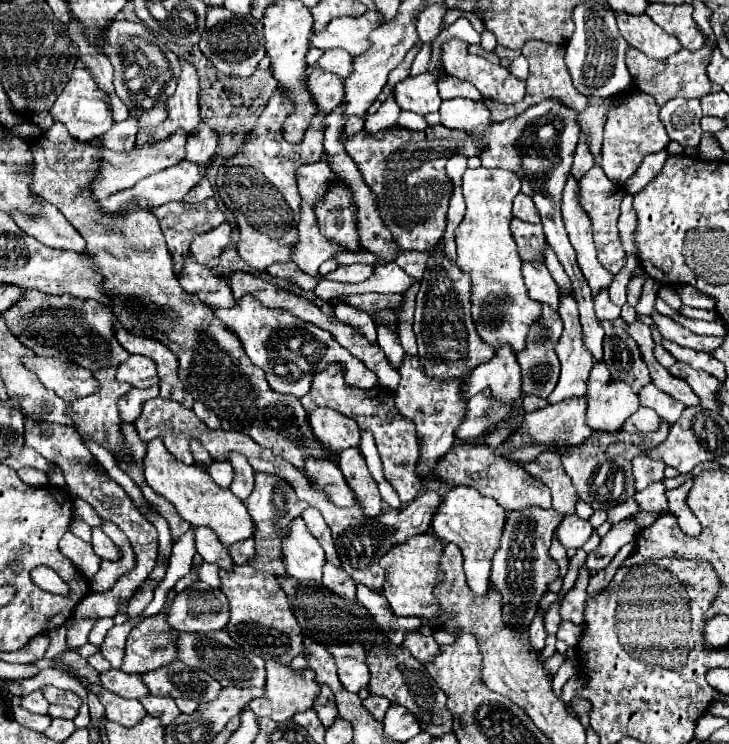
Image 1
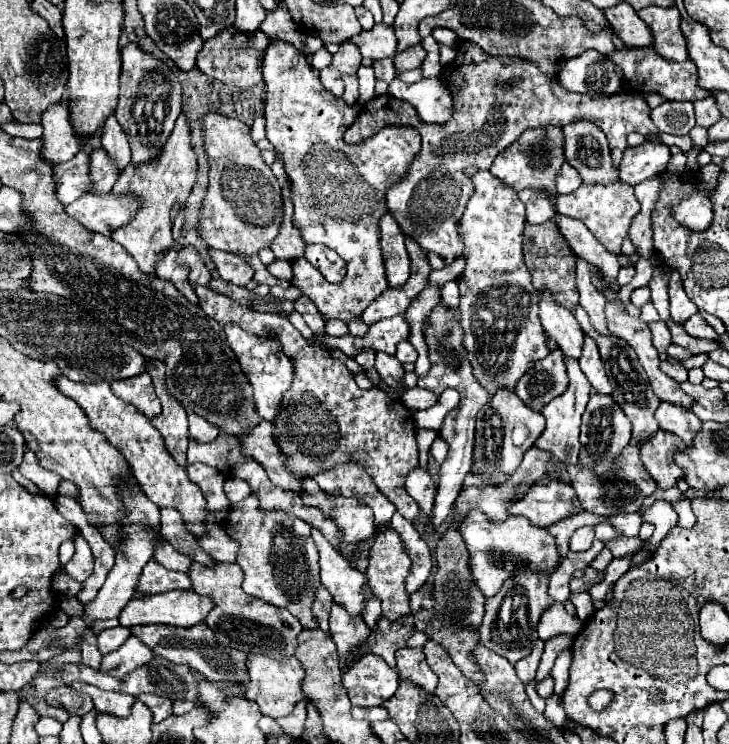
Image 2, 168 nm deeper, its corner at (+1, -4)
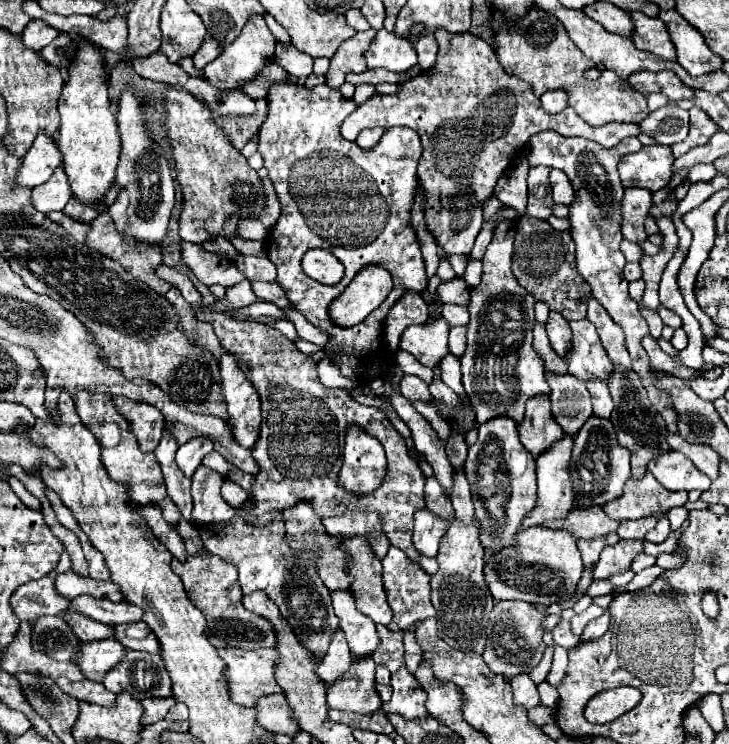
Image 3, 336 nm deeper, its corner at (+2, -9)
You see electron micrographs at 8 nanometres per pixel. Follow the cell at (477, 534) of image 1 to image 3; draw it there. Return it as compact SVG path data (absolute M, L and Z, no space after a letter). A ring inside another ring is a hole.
M541 526L519 530L515 534L515 548L501 548L501 556L499 556L499 552L495 552L495 554L489 552L485 556L485 568L483 568L487 586L495 600L525 600L525 602L545 604L545 606L567 600L575 592L581 572L583 572L583 560L581 560L579 548L577 548L577 540L567 532L547 530Z

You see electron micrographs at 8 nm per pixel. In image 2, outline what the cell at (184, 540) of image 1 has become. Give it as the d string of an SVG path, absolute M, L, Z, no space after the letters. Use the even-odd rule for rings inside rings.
M112 627L112 629L104 629L98 633L98 649L102 655L114 651L116 647L120 647L120 643L124 643L124 639L130 637L130 629L128 627Z

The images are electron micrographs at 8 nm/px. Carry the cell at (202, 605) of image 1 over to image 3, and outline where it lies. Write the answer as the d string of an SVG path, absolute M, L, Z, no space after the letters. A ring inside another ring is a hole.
M79 596L71 600L71 610L83 612L85 616L109 626L143 620L143 610L135 608L135 604L127 604L127 602L113 604L111 600L103 600L103 598L99 600L91 596Z

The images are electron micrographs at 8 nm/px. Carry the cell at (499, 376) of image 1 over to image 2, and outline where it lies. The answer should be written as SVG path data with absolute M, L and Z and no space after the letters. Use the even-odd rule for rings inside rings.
M514 391L496 393L488 405L480 409L476 419L476 443L474 443L474 463L472 473L480 475L484 485L500 485L522 463L524 453L536 443L544 431L544 417L532 411L528 405L520 403Z

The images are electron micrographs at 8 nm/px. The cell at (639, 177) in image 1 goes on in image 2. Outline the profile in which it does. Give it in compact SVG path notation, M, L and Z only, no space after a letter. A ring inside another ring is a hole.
M644 141L638 147L628 147L620 161L620 181L638 185L644 179L664 173L668 161L670 149L662 143Z

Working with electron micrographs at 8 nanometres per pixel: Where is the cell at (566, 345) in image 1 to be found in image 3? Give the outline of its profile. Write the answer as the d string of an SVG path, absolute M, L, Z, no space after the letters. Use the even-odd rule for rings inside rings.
M563 434L563 438L557 440L557 444L551 444L551 448L547 448L547 452L539 454L539 458L537 458L537 500L535 500L535 508L531 510L531 516L523 518L523 528L539 526L547 520L565 518L565 514L573 506L575 494L573 494L571 476L569 476L569 460L571 460L573 440L575 440L573 436Z

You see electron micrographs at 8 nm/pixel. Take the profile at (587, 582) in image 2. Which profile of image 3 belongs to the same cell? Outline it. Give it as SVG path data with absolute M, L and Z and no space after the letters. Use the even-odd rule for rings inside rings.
M593 580L585 594L587 594L589 598L595 598L595 596L601 596L601 594L611 594L613 590L617 590L617 588L615 588L609 580Z

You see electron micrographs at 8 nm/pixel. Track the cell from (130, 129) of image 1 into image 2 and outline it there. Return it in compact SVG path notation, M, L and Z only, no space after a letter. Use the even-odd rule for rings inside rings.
M102 147L92 149L90 151L90 181L92 181L90 193L104 195L112 191L116 179L118 175L116 169L112 167L112 159L108 159L108 153Z

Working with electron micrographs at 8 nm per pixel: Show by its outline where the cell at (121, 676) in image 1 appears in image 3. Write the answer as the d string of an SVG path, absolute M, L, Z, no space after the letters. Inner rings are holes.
M25 620L21 622L19 634L11 642L9 648L5 648L5 658L1 660L1 668L9 674L19 674L19 672L35 672L39 676L49 676L53 680L57 678L67 678L71 682L85 680L83 672L79 666L73 662L57 662L49 656L37 654L31 650L31 628L33 622Z

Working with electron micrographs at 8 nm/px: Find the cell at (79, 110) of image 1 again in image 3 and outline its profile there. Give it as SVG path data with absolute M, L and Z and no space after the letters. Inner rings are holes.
M39 132L29 152L23 156L23 166L17 174L17 184L35 188L51 178L57 166L63 164L61 152L55 140L47 132Z

